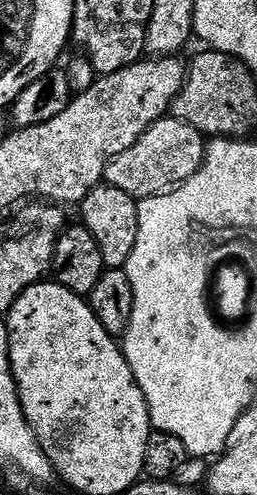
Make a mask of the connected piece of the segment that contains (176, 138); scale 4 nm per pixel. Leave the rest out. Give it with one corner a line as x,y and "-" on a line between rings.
166,116
151,124
127,152
119,152
107,164
104,185
119,188
119,192
127,192
127,196
135,199
154,198
164,194
185,182
205,163
206,135
191,128
191,124

